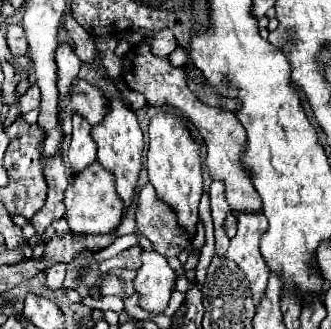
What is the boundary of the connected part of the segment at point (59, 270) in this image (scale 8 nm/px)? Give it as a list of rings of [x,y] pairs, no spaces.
[[[56,262],[54,266],[50,266],[50,268],[46,270],[46,286],[52,288],[52,290],[62,288],[64,274],[66,274],[66,264],[64,264],[64,262]]]

